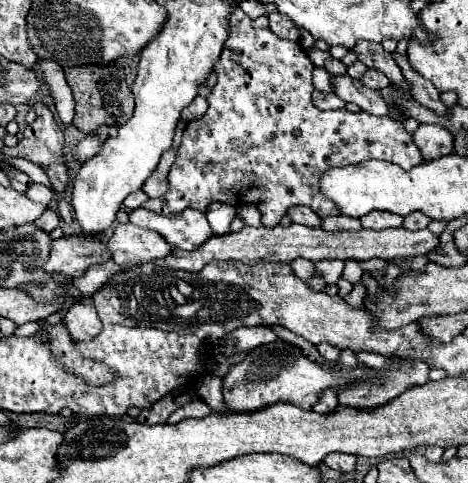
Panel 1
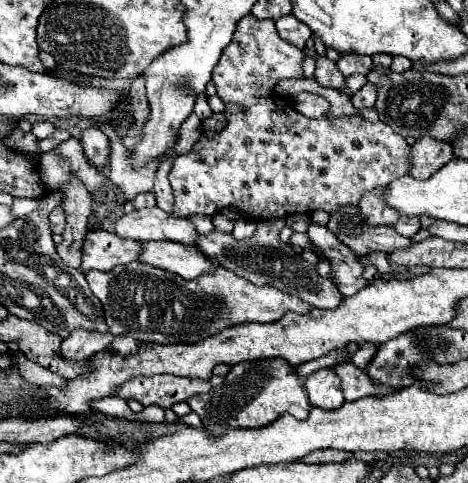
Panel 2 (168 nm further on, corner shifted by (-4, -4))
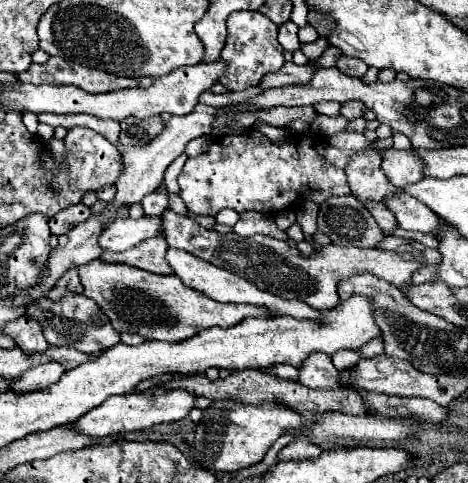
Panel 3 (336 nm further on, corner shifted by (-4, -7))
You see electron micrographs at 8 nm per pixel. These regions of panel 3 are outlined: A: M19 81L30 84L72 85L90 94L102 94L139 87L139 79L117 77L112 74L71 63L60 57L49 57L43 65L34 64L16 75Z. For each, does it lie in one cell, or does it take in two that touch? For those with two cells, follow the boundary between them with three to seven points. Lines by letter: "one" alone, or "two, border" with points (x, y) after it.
A: one

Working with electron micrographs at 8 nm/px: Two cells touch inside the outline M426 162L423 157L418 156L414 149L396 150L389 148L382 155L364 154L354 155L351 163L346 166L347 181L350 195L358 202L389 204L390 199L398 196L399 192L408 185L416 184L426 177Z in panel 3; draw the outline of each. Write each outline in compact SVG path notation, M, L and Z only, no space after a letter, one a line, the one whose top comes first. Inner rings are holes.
M389 148L382 154L382 170L391 184L402 190L426 177L426 162L414 149Z
M360 152L347 164L346 173L350 195L364 205L367 203L387 205L390 199L394 199L401 191L384 176L382 155Z

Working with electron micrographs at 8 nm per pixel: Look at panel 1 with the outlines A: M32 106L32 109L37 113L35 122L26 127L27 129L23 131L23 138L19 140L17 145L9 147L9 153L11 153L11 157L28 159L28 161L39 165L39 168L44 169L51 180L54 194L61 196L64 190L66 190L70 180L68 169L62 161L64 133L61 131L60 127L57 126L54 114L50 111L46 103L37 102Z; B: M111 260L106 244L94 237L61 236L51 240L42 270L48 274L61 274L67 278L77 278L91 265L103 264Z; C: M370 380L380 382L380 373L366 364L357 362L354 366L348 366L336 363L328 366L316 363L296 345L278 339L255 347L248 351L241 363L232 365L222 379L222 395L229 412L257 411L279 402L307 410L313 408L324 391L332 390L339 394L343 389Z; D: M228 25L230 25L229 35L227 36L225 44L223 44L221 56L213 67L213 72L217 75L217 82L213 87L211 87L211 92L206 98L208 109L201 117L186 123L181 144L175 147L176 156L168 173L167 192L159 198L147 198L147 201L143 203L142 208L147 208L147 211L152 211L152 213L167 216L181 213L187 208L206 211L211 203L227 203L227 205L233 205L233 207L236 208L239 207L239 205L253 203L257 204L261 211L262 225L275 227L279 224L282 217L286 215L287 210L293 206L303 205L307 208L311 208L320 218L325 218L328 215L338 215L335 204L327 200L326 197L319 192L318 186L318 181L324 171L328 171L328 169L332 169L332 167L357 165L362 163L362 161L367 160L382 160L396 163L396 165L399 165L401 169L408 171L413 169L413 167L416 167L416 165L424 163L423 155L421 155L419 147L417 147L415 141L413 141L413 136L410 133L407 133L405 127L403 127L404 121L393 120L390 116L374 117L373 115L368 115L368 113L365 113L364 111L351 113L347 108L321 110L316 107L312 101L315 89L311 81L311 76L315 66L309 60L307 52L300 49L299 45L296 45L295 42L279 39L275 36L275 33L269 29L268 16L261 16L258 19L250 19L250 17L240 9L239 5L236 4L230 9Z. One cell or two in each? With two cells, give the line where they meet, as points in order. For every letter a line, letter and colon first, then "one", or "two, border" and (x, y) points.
A: one
B: one
C: one
D: one

